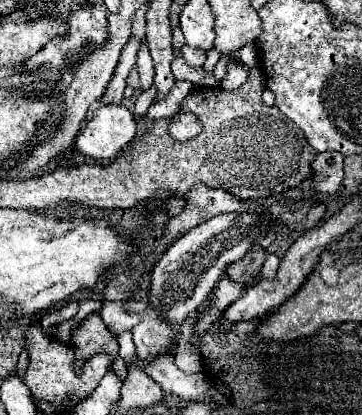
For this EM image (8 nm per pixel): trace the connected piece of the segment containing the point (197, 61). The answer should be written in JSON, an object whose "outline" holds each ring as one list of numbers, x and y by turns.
{"outline":[[190,45,182,47,182,57,192,67,202,67,204,61,206,61,206,53,202,49,196,49,196,47,190,47]]}

